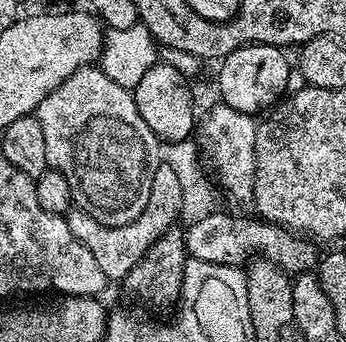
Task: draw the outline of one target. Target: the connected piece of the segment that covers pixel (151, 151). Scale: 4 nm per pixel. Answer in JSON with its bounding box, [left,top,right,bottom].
[34,66,162,227]

